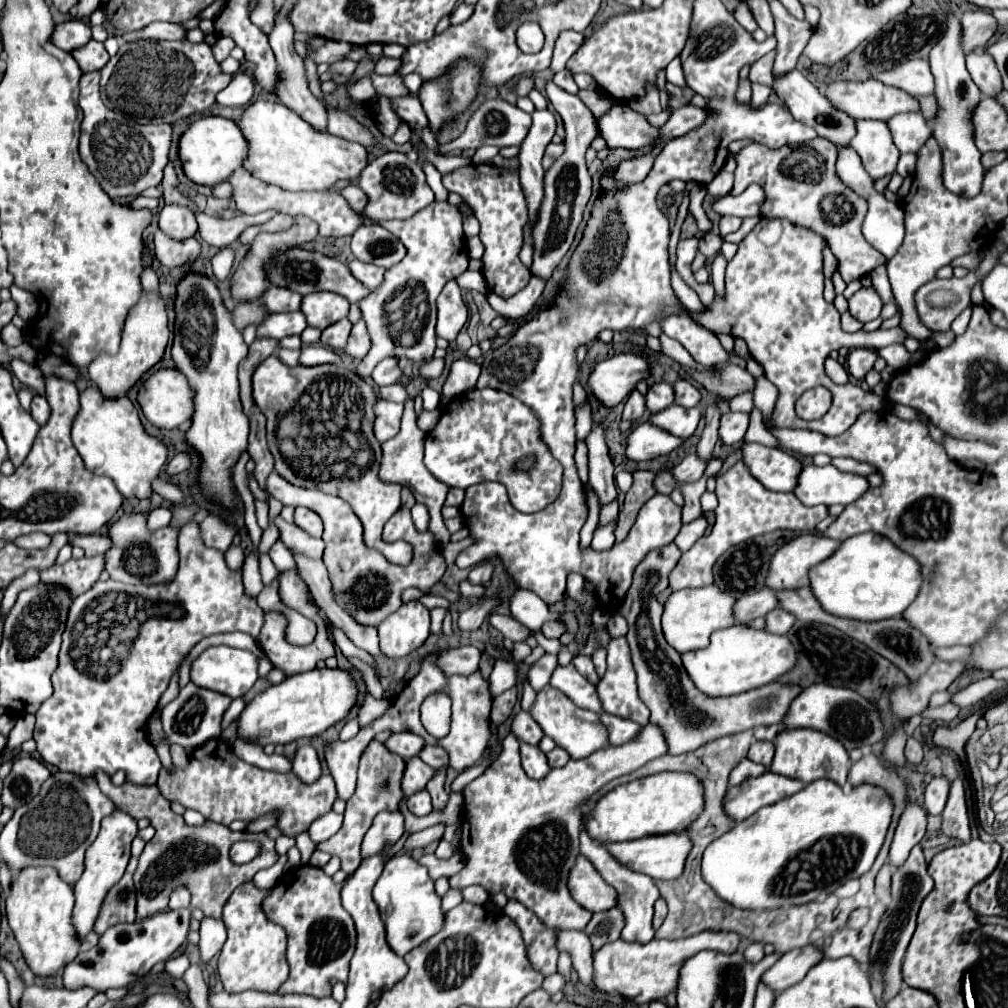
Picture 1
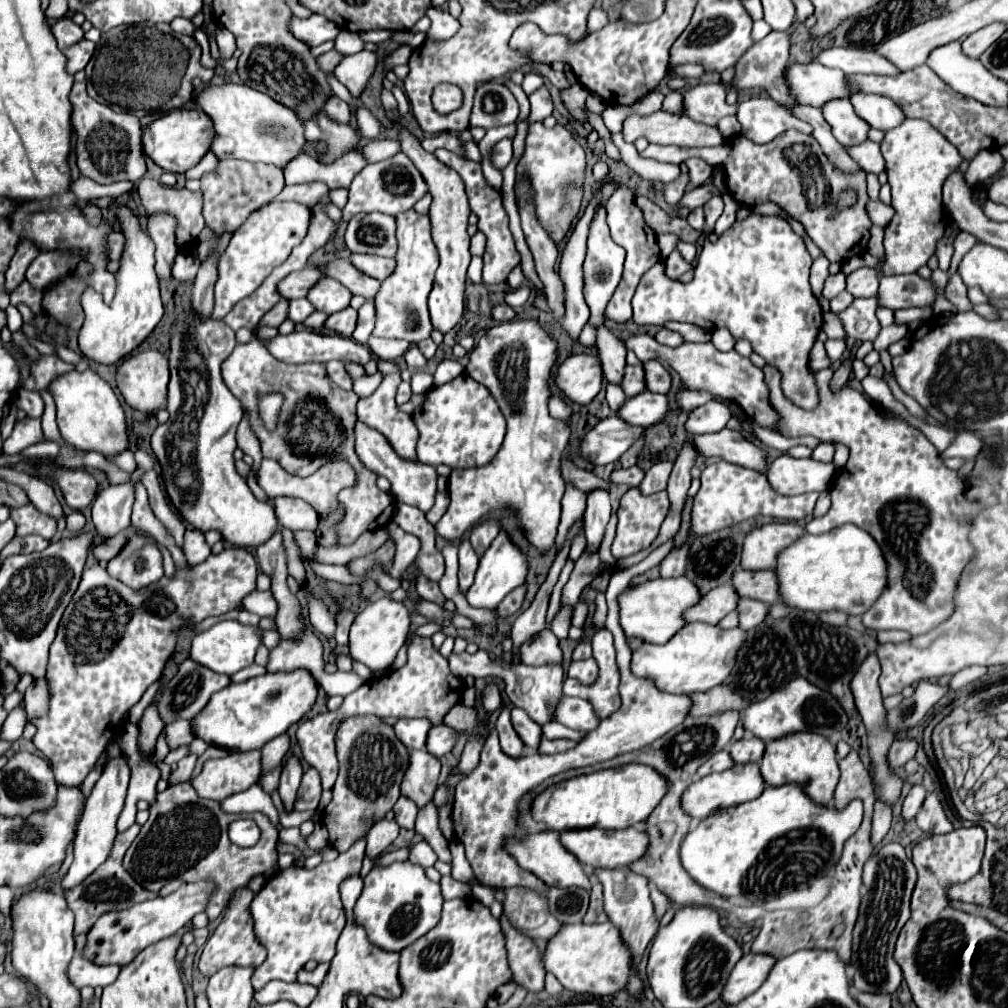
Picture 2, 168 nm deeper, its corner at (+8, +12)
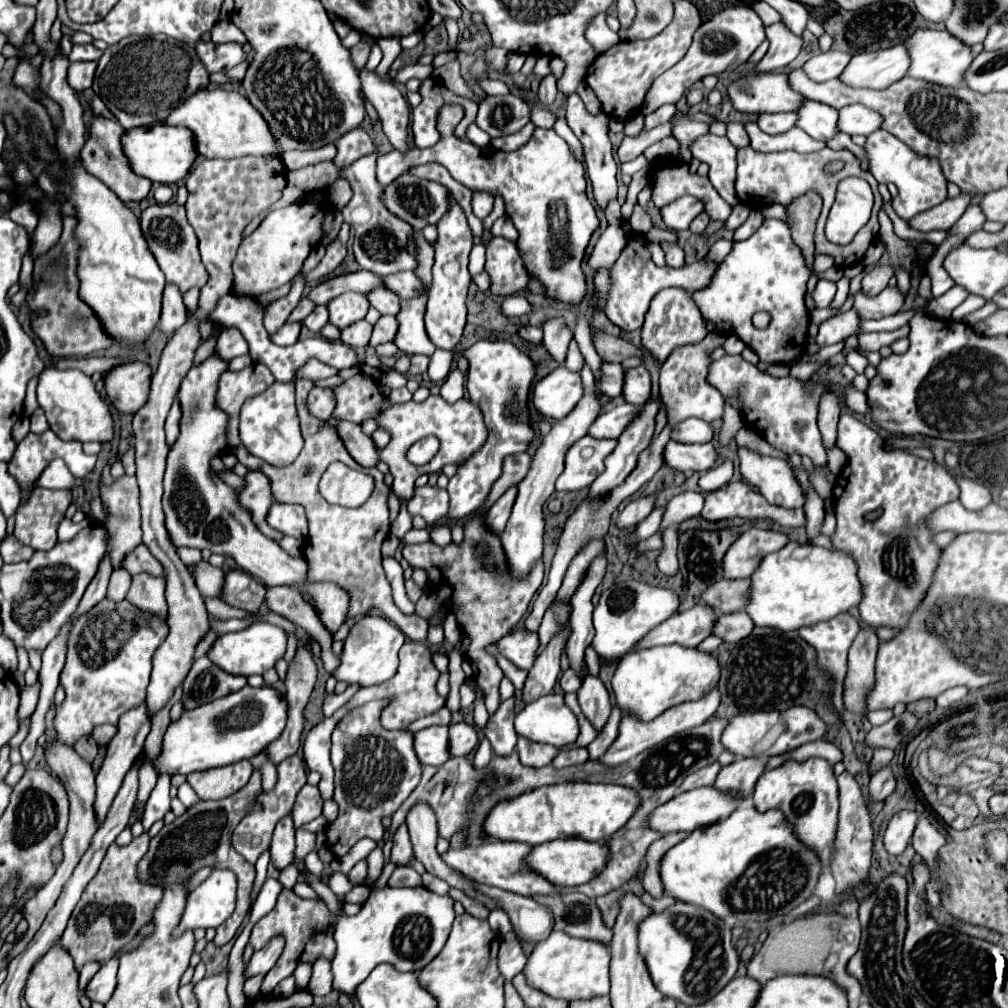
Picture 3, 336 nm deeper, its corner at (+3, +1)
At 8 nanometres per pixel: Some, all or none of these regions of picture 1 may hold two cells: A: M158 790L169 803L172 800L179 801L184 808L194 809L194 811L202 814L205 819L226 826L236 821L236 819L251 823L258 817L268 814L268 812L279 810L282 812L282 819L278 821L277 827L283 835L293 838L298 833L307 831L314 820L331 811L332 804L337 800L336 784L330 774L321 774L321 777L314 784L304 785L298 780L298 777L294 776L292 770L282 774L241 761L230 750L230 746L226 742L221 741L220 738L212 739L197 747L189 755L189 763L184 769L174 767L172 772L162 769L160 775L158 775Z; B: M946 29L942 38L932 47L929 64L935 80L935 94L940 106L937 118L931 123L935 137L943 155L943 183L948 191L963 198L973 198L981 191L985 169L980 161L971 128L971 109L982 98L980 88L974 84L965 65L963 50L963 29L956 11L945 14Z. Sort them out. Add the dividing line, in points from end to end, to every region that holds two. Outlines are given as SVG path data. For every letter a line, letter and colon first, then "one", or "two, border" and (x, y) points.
A: one
B: one

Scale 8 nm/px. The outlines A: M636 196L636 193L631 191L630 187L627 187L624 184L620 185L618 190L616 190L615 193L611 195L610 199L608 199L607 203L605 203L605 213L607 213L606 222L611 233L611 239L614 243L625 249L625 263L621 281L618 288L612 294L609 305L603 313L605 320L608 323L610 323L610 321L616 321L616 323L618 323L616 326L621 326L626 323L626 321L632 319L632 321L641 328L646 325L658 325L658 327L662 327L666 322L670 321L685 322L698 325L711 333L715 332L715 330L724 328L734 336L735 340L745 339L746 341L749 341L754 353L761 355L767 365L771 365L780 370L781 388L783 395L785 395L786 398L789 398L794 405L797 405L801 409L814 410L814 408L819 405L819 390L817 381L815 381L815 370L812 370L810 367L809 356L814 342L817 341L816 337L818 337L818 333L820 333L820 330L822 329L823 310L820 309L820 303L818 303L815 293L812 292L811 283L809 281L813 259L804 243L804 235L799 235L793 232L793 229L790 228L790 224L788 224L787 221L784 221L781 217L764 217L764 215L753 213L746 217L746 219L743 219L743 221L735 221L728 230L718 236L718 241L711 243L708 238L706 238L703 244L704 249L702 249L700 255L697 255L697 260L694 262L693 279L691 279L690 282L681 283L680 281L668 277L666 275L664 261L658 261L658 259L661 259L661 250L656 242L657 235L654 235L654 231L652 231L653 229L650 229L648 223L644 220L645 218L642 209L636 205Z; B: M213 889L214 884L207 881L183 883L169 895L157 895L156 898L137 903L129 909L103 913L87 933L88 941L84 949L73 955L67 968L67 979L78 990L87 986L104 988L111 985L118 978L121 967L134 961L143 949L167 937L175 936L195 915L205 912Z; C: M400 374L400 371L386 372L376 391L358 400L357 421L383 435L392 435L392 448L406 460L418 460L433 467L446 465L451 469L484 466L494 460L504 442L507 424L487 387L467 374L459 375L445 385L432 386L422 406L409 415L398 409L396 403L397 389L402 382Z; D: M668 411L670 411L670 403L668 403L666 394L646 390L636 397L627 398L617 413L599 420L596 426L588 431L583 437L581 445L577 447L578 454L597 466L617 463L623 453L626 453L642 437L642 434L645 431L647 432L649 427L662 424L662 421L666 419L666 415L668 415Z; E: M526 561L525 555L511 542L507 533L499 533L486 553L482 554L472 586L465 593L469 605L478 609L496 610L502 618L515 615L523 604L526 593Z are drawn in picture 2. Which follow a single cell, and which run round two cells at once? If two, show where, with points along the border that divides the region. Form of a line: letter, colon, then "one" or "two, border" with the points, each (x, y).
A: two, border (658, 262), (638, 281), (637, 287), (630, 299), (632, 307), (631, 318)
B: two, border (80, 953), (95, 964), (117, 964), (120, 967)
C: two, border (411, 415), (418, 433), (415, 445), (417, 459)
D: two, border (615, 413), (623, 420), (631, 424), (643, 426), (646, 430)
E: two, border (524, 584), (516, 586), (497, 605), (496, 609)

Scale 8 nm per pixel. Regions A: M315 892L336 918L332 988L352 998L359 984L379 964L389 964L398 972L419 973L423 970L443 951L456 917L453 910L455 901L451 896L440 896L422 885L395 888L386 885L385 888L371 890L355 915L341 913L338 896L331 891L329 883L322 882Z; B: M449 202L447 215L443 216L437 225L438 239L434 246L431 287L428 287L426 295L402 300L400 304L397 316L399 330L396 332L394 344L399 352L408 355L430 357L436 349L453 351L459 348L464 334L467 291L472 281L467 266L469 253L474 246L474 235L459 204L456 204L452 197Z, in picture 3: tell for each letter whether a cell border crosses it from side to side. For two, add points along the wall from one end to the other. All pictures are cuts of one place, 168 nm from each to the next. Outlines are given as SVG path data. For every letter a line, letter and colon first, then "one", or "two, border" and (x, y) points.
A: one
B: two, border (427, 294), (423, 325), (428, 339), (436, 348)

